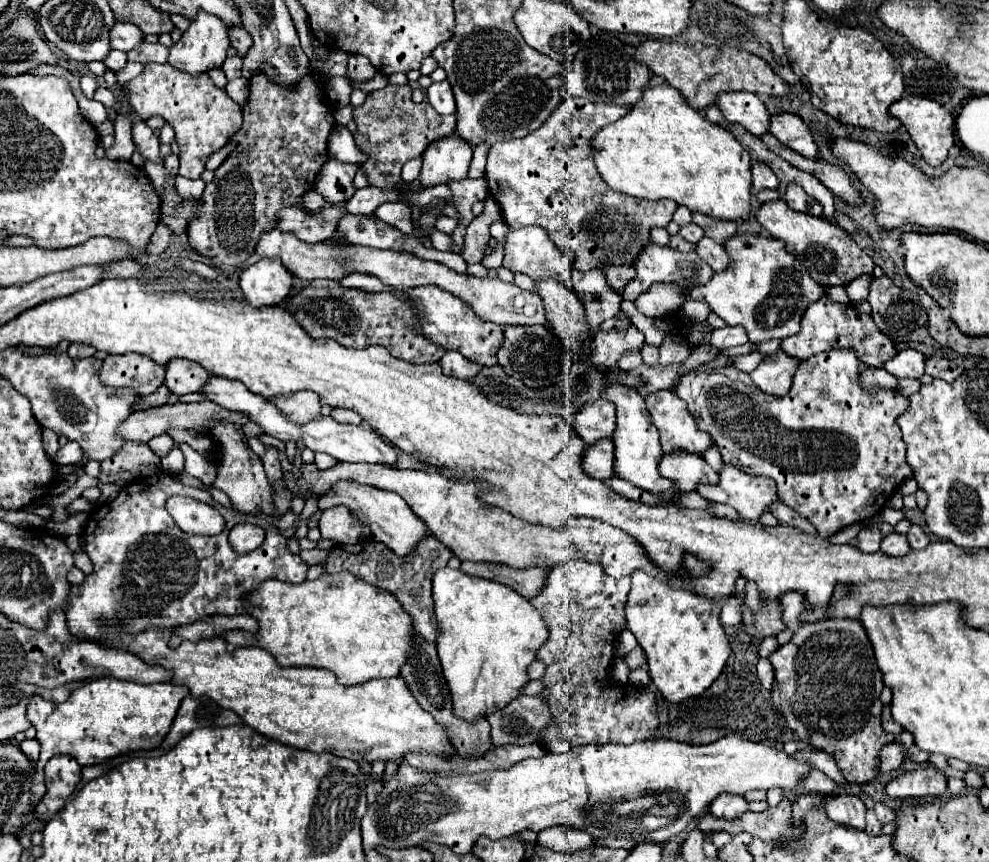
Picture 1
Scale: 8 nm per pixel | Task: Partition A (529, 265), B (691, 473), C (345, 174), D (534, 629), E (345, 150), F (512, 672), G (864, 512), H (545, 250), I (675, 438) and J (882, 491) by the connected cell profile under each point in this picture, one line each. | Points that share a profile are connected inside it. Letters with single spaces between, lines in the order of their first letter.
A H
B
C
D F
E
G J
I

